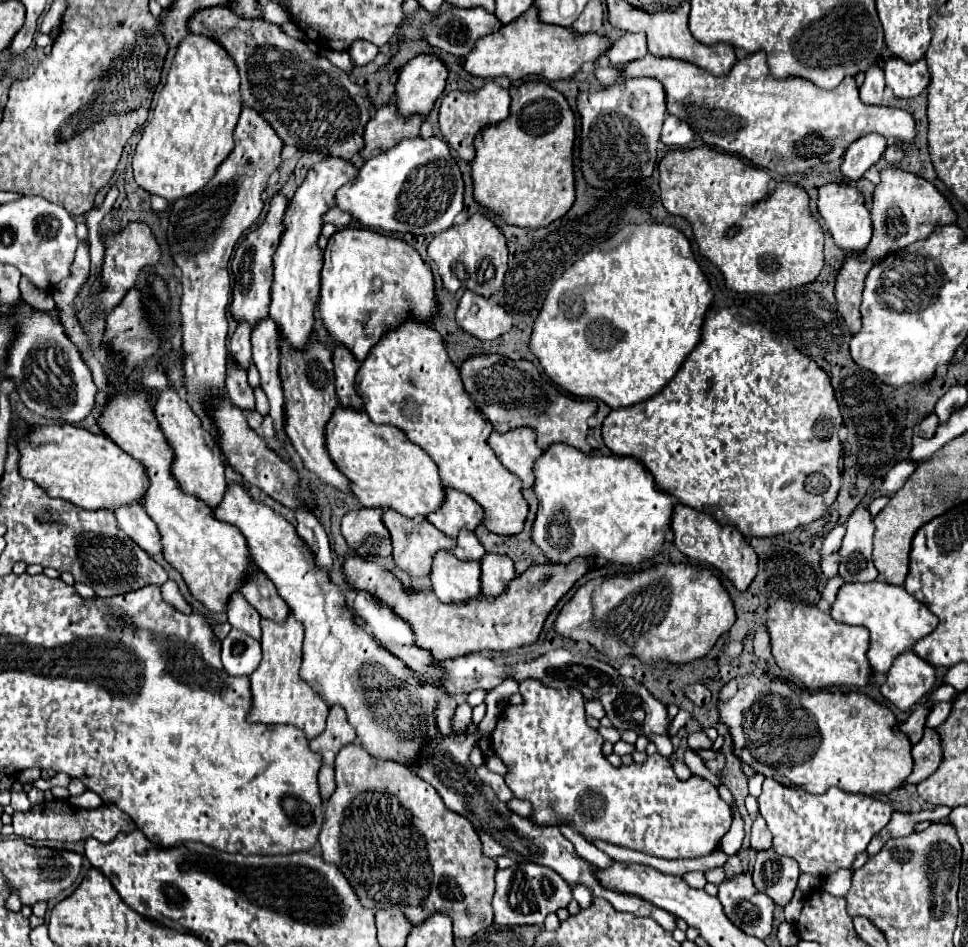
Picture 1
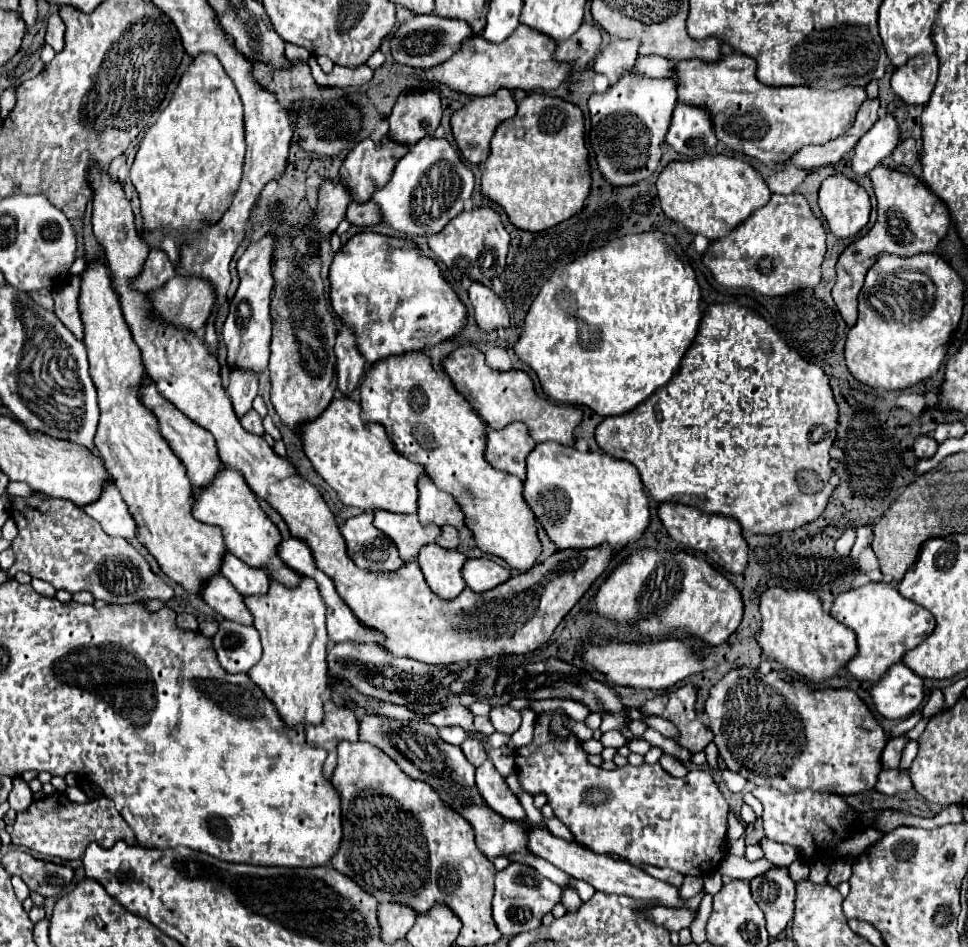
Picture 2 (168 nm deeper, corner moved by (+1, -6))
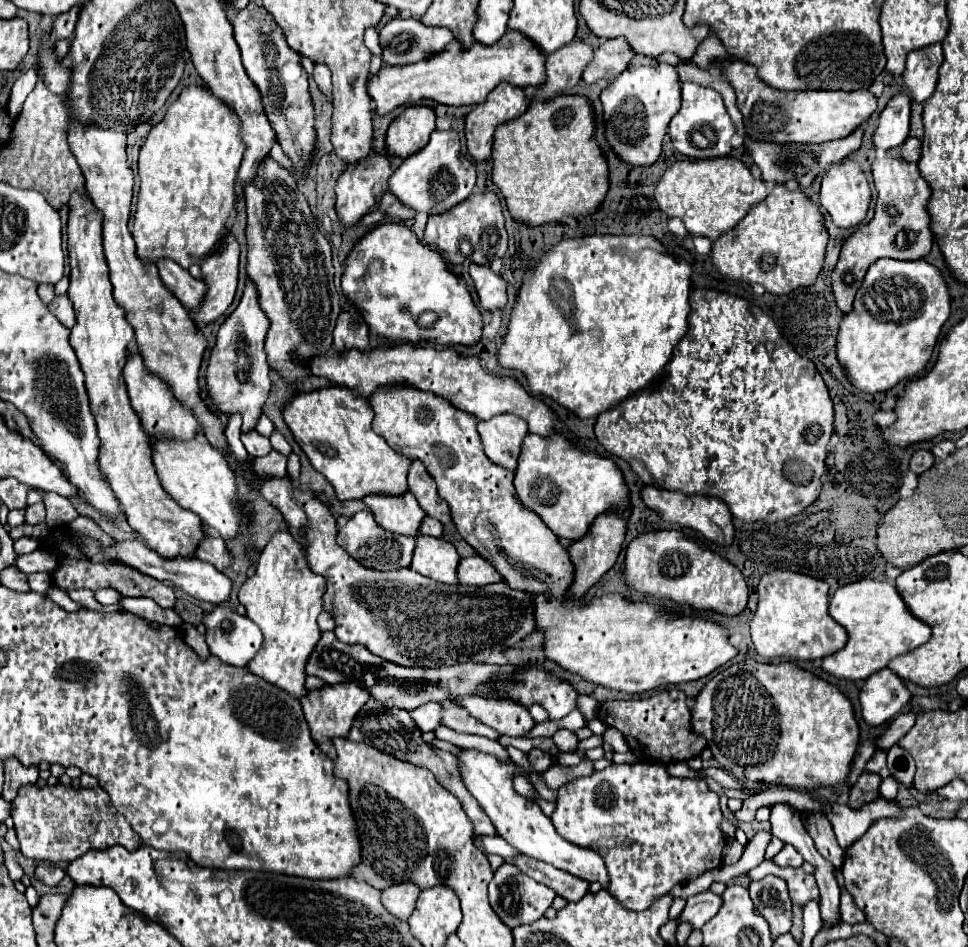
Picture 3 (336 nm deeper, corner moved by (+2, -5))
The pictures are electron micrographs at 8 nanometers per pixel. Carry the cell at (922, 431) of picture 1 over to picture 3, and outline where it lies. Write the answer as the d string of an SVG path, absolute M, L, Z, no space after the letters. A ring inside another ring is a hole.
M916 451L914 457L910 459L910 471L916 475L922 475L924 471L928 471L934 463L934 455L930 451Z

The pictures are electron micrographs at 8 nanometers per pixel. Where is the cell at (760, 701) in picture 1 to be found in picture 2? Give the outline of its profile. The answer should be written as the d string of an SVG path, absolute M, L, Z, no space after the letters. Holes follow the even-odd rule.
M737 668L711 688L705 714L725 766L757 786L773 786L783 794L809 788L849 796L873 790L879 780L879 752L887 744L887 734L853 690L809 688L781 670L761 674L751 668Z

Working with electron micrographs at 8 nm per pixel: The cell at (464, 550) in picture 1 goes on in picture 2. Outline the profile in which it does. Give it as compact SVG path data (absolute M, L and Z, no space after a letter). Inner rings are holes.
M443 526L441 536L437 538L437 544L447 550L455 550L459 546L459 532L453 526Z

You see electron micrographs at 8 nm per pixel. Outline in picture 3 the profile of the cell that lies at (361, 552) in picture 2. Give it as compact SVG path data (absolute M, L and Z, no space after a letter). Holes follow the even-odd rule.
M370 509L358 511L354 517L350 517L350 521L338 533L338 545L340 547L344 547L360 565L370 567L370 569L380 569L380 571L410 567L414 543L416 543L416 539L410 535L398 535L398 533L382 529L374 521L374 515Z

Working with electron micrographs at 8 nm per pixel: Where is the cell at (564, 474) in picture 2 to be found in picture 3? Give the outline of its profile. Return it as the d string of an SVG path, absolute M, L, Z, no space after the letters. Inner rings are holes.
M552 433L548 437L540 437L540 435L526 435L524 443L522 443L522 451L520 451L520 459L518 459L518 467L516 467L516 479L514 479L514 487L516 487L516 495L518 499L532 509L558 537L570 539L570 541L578 541L586 535L588 527L592 525L592 521L608 511L610 507L626 507L628 503L628 487L624 483L624 477L620 473L620 469L616 467L614 461L600 457L596 453L584 453L578 451L562 433Z

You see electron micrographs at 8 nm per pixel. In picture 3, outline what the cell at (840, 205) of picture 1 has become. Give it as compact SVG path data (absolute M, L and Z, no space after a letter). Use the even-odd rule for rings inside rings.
M846 159L824 173L820 203L838 227L858 225L868 213L870 199L872 191L856 161Z

